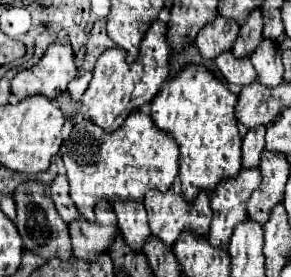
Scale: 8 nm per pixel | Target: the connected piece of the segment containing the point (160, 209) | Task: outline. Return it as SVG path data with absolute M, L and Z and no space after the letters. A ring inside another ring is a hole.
M170 188L170 192L150 192L144 206L148 210L152 236L160 238L166 246L172 246L182 230L194 230L198 236L208 234L212 210L206 192L202 192L194 204L186 204L182 192L176 188Z

